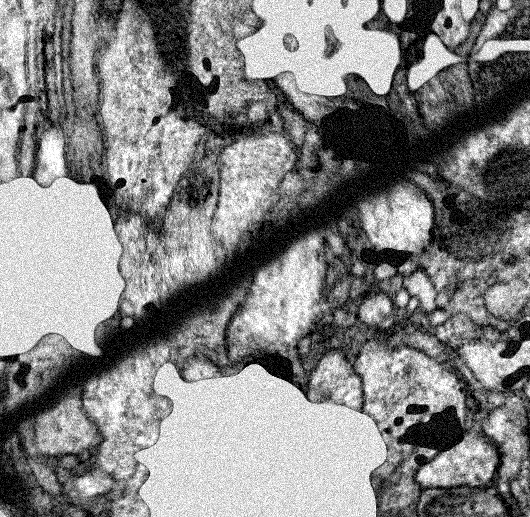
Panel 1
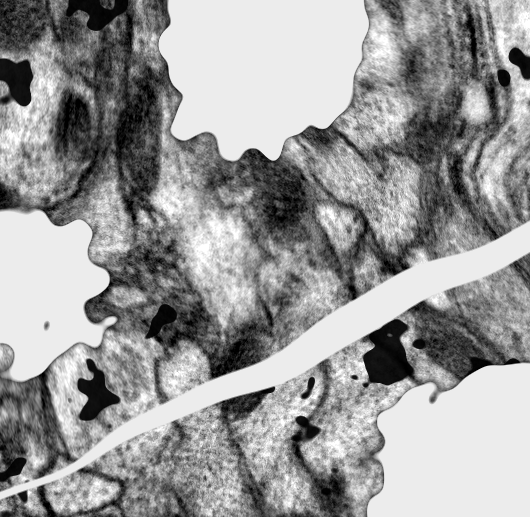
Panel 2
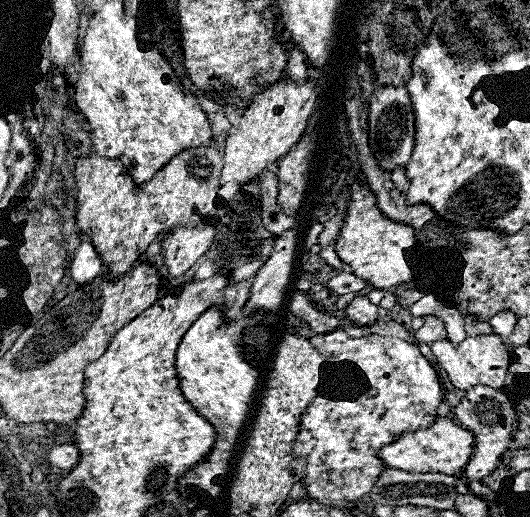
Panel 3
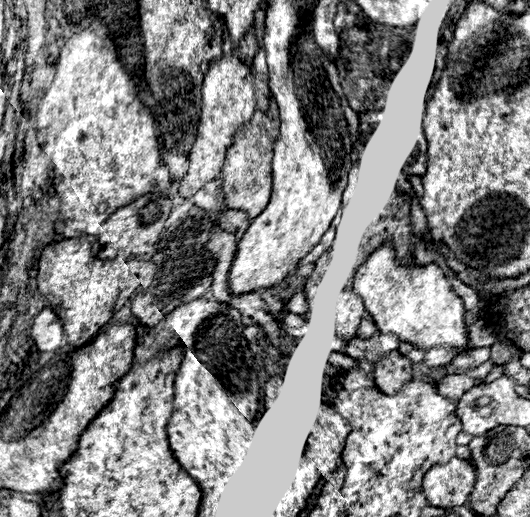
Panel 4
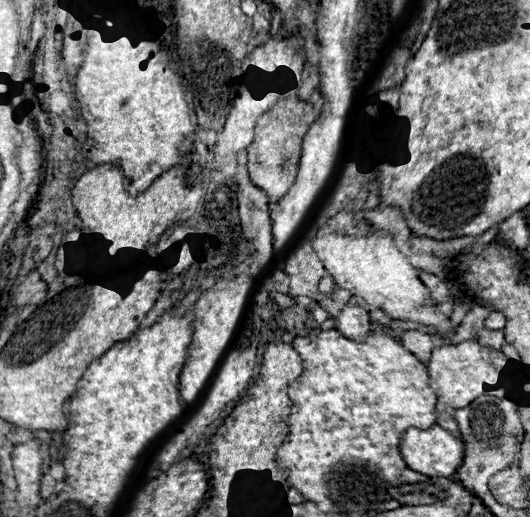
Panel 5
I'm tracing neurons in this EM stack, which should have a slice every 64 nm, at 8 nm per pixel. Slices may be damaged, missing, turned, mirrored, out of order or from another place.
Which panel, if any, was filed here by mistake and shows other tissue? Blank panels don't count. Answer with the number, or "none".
none

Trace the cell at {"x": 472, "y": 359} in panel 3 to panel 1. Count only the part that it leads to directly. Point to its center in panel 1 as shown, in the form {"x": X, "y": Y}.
{"x": 503, "y": 367}

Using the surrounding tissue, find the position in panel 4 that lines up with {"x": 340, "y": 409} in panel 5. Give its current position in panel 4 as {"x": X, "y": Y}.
{"x": 381, "y": 465}

